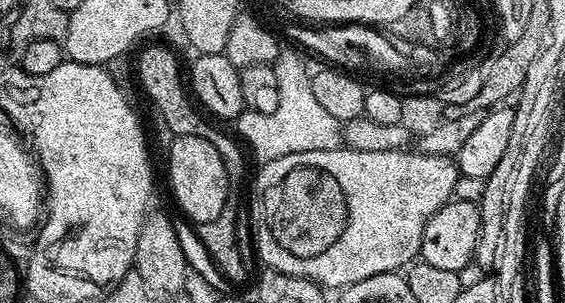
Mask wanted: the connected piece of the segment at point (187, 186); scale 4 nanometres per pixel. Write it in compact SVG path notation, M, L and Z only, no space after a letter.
M176 135L170 140L171 152L167 155L167 175L171 178L171 191L175 194L175 203L184 211L192 224L213 221L213 217L221 217L221 209L227 204L229 185L227 170L223 164L221 153L205 141L205 137L192 135Z

